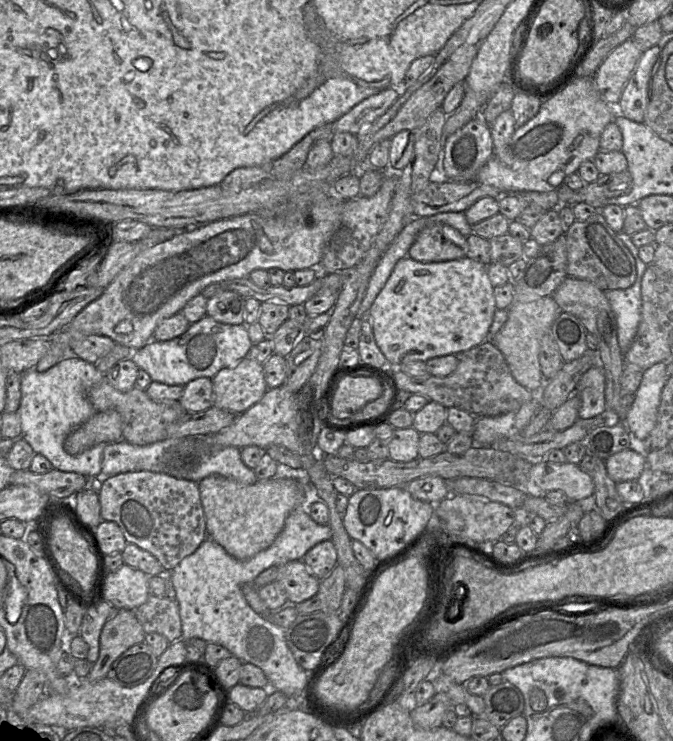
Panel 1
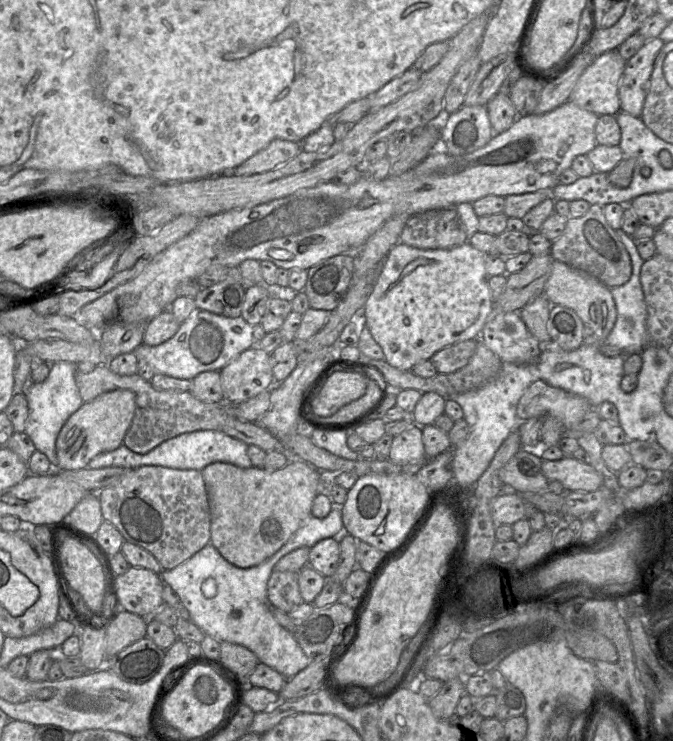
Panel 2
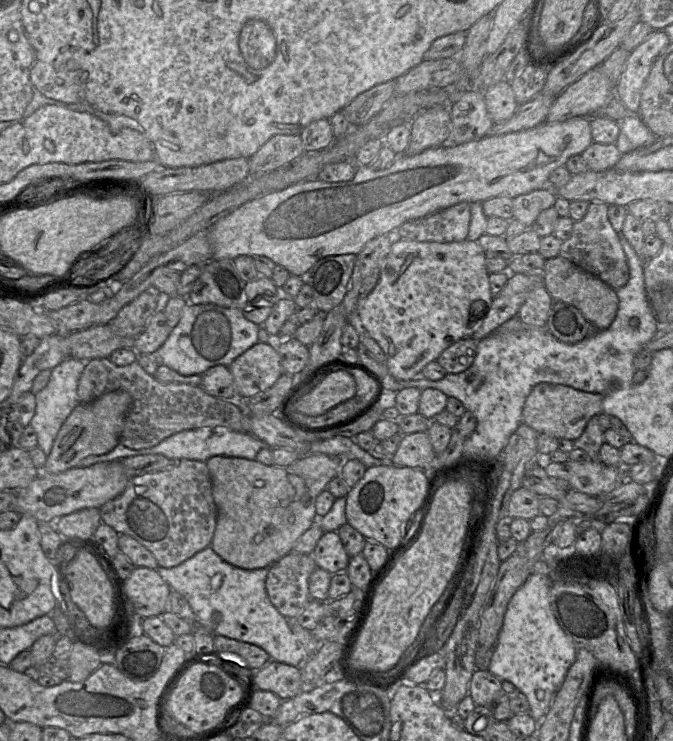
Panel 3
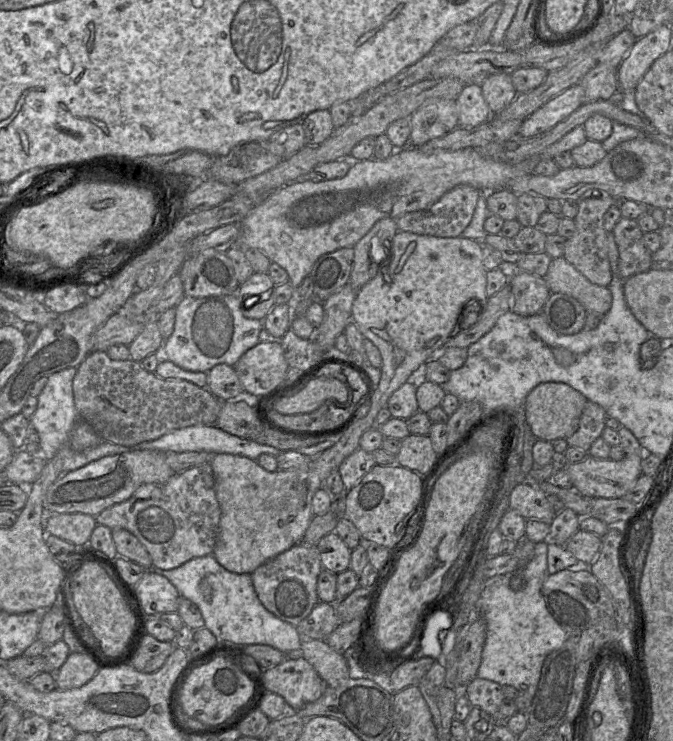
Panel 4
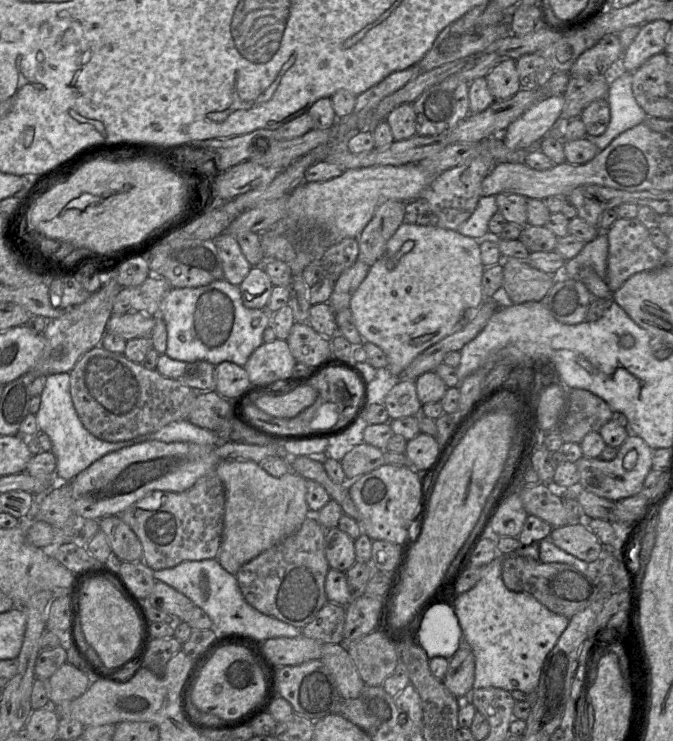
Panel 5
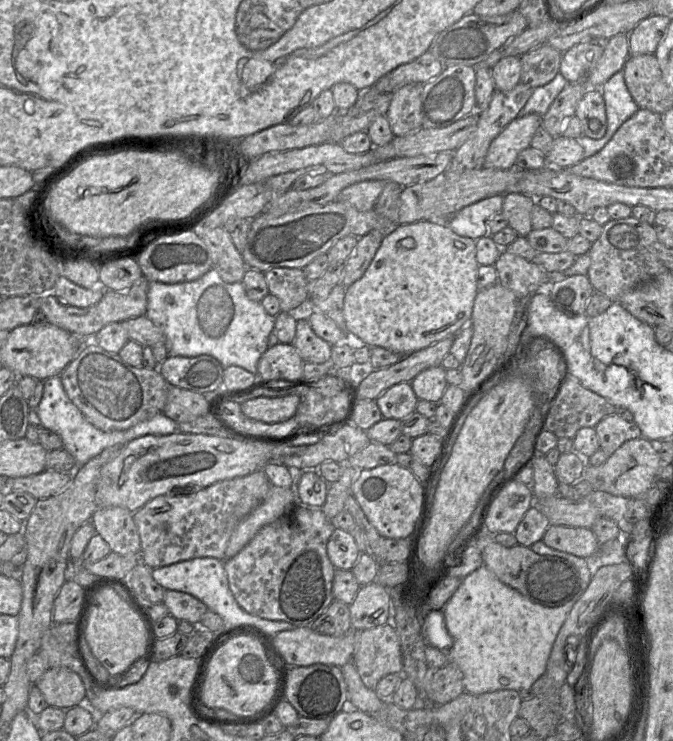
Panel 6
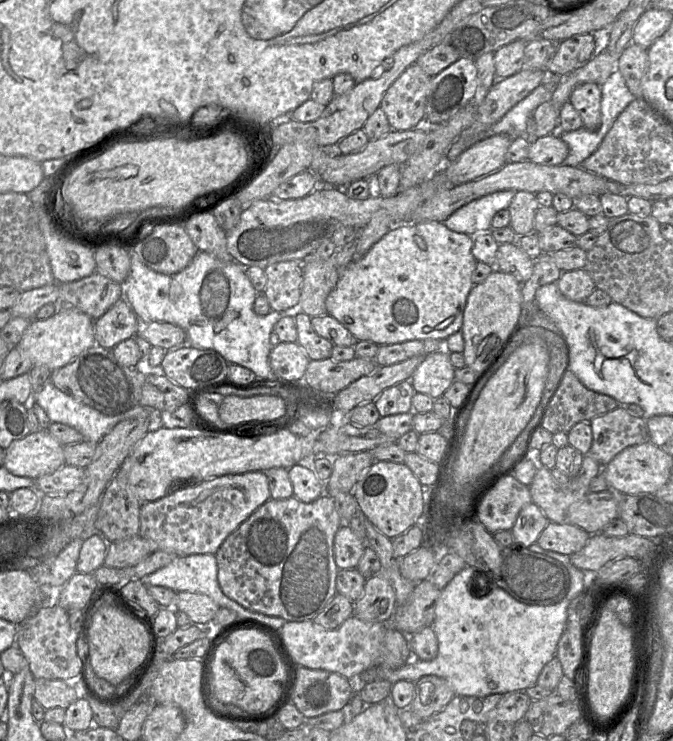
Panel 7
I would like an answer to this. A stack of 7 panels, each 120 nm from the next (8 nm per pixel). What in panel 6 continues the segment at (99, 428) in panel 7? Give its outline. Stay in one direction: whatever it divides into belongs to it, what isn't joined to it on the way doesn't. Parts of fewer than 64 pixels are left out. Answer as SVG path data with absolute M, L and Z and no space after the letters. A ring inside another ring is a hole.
M60 375L45 379L43 384L43 395L38 407L36 408L36 412L43 427L54 431L61 437L63 448L74 457L77 468L85 465L89 460L108 447L114 445L126 445L131 440L146 435L169 435L178 432L178 423L163 413L158 413L125 430L112 432L102 431L91 424L69 399L64 390Z

